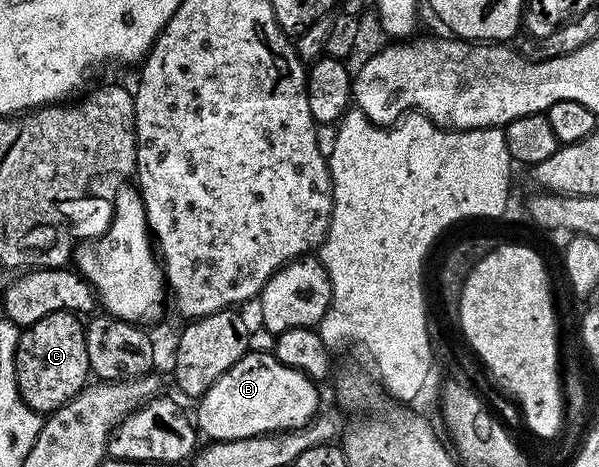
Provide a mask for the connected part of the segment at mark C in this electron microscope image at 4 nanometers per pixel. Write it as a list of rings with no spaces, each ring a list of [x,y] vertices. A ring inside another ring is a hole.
[[[55,312],[46,314],[46,318],[21,331],[16,355],[16,377],[20,397],[26,406],[41,414],[51,414],[73,400],[89,383],[85,327],[85,321],[77,313]]]

